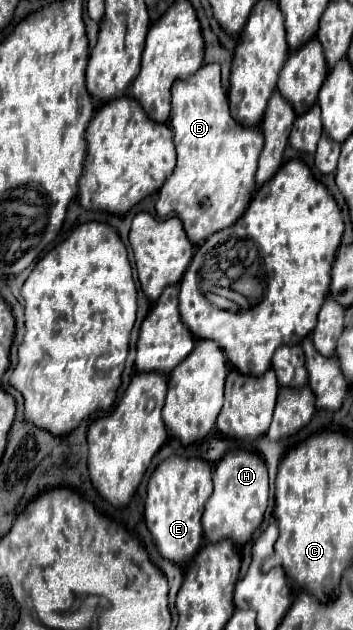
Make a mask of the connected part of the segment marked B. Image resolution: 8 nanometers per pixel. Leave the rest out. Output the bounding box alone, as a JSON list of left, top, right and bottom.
[155,63,263,245]

